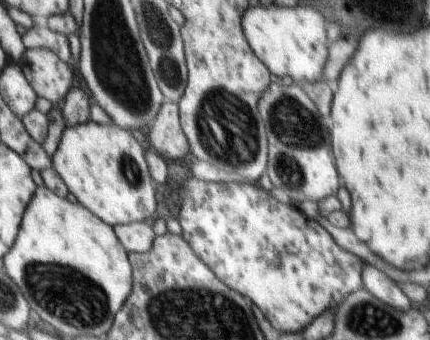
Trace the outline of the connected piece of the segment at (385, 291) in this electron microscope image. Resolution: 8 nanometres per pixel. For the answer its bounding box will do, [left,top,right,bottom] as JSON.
[362,262,412,310]

